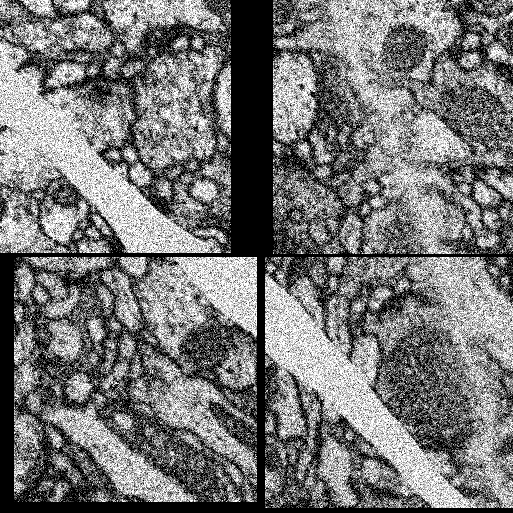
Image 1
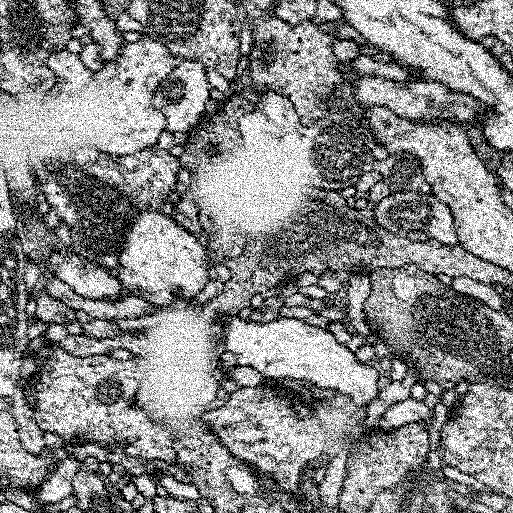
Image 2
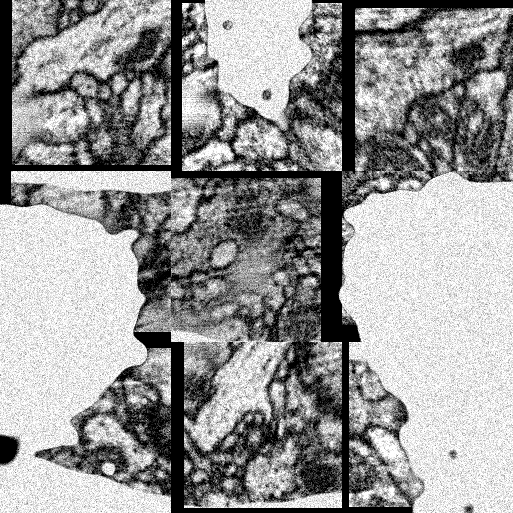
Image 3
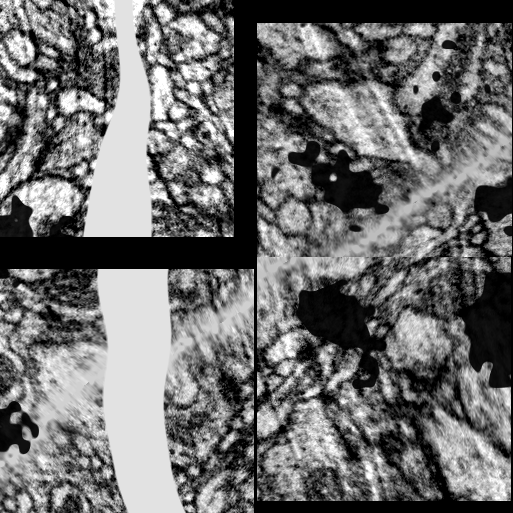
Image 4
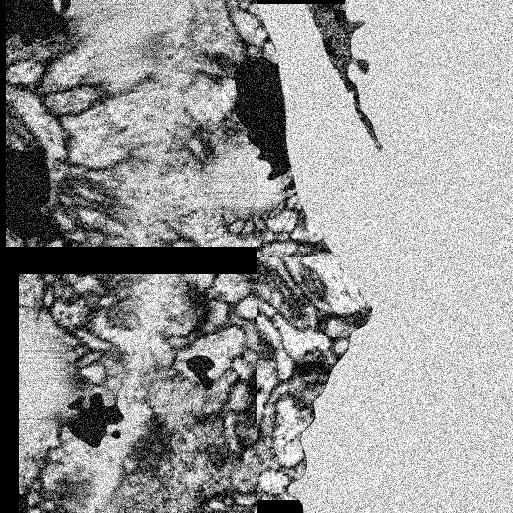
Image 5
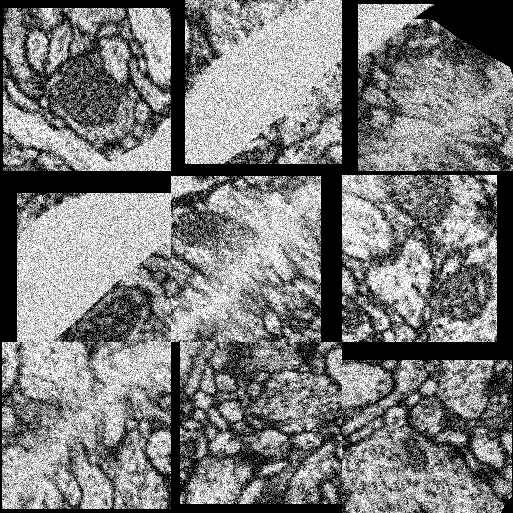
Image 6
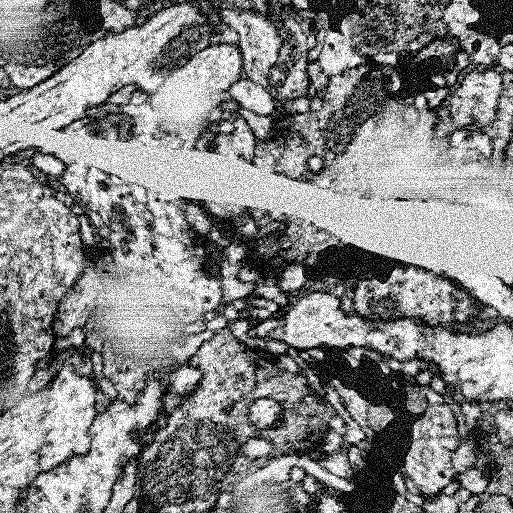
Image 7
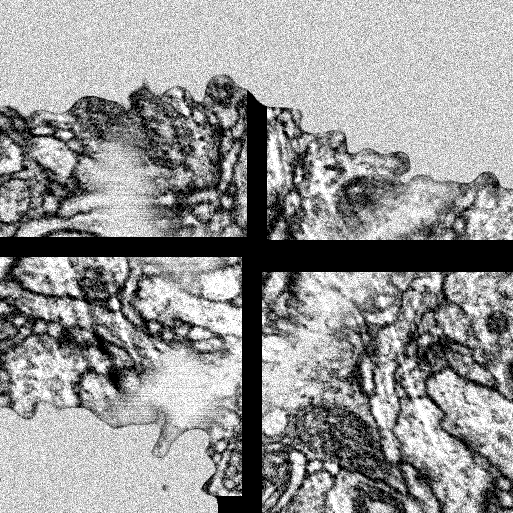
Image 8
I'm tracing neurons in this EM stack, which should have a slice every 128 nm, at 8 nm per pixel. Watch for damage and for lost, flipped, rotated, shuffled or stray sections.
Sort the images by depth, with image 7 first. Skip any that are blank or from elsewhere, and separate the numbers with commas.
7, 8, 5, 4, 6, 1, 3, 2

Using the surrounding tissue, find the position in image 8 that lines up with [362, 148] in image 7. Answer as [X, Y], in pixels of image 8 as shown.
[148, 163]

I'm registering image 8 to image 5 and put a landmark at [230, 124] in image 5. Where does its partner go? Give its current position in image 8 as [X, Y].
[214, 94]

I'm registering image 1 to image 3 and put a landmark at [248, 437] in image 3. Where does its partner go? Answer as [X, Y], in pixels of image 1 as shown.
[476, 215]

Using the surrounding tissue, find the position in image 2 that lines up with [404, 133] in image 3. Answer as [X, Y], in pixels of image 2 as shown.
[378, 153]

